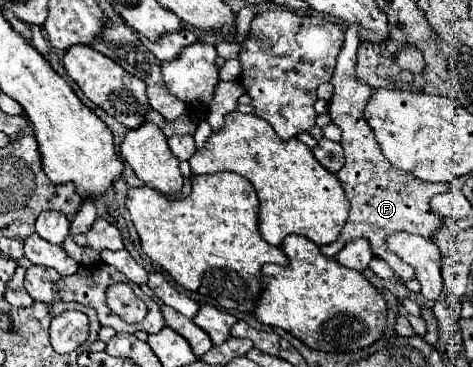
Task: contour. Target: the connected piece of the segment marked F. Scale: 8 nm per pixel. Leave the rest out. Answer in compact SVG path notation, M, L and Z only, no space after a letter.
M348 25L346 37L344 37L344 49L338 55L338 65L336 65L336 71L332 75L332 81L330 81L334 85L334 95L330 99L328 115L330 115L332 123L336 123L342 129L342 141L340 143L344 147L346 163L336 175L344 183L344 191L346 191L346 197L348 197L352 207L350 207L350 217L348 217L340 237L334 243L324 245L322 253L328 257L334 257L348 241L358 239L358 237L366 237L372 245L372 253L376 257L384 259L392 267L394 279L400 283L406 283L410 279L416 279L416 275L414 275L416 271L412 267L408 267L406 263L402 263L396 255L392 255L386 249L384 241L394 231L416 233L416 235L432 239L434 233L444 223L444 219L438 217L438 213L434 209L430 209L430 199L432 199L432 195L448 191L450 185L448 183L420 181L420 179L412 177L412 173L404 173L404 171L396 169L380 153L380 147L376 145L376 137L372 133L372 127L368 125L368 121L364 121L364 105L368 105L368 101L372 99L372 93L378 87L364 85L362 81L356 81L358 45L360 45L360 25Z

